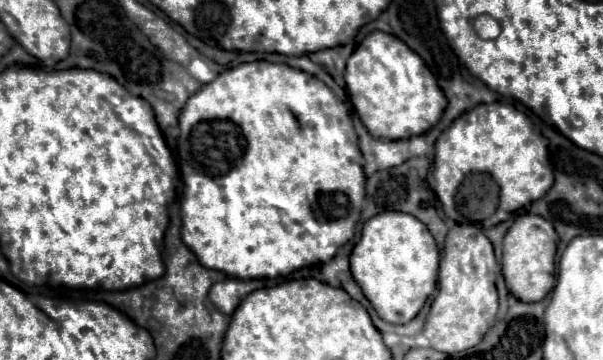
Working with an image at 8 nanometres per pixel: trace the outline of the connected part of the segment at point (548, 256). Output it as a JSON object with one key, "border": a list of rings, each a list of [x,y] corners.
{"border":[[[525,213],[515,219],[503,239],[503,277],[509,291],[527,303],[541,301],[555,285],[555,251],[557,251],[557,233],[553,225],[541,215]]]}

